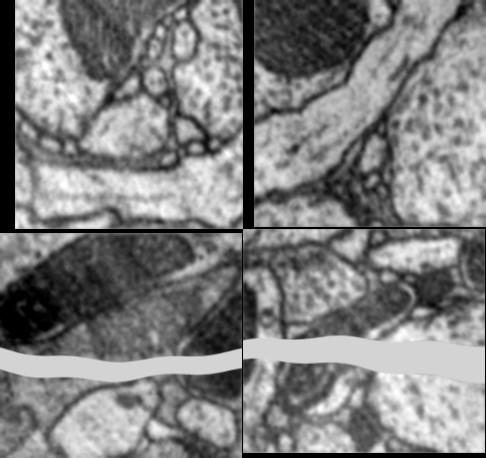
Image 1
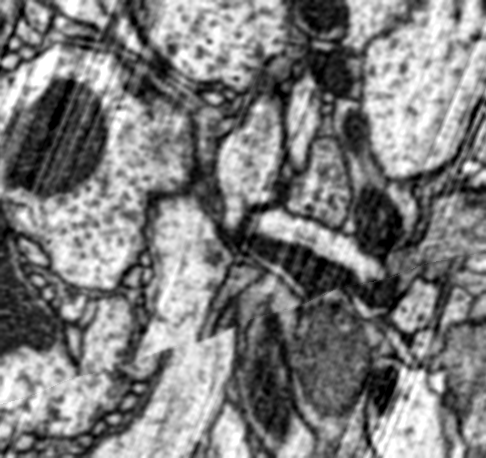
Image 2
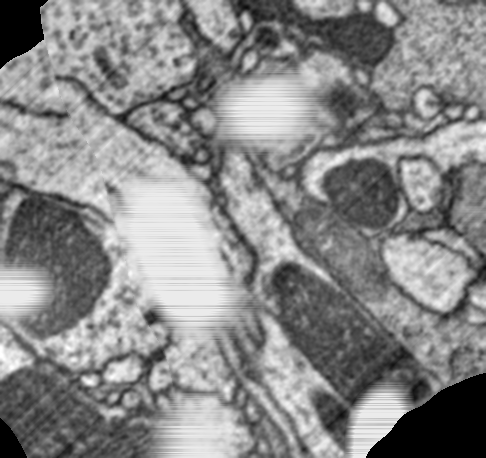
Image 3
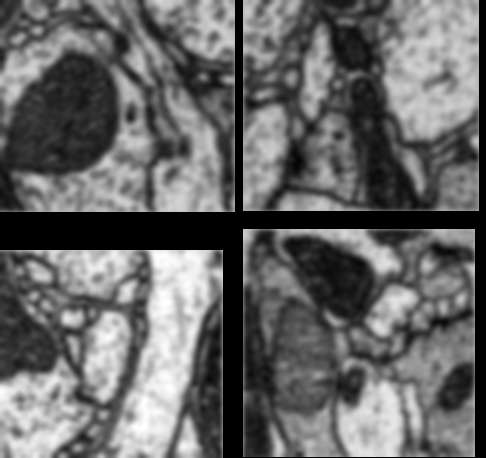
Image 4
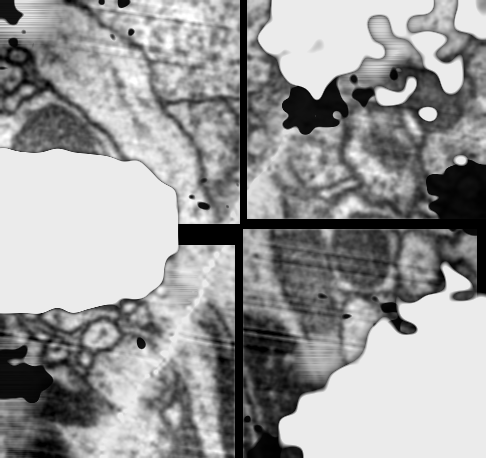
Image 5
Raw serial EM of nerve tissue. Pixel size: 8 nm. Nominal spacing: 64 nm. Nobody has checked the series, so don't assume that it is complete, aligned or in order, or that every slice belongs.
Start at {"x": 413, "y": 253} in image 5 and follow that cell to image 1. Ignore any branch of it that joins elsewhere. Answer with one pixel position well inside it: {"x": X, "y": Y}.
{"x": 202, "y": 419}

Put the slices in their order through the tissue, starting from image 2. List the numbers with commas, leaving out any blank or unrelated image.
2, 4, 1, 3, 5

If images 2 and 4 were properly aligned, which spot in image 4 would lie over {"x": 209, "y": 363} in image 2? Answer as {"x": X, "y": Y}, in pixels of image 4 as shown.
{"x": 169, "y": 390}

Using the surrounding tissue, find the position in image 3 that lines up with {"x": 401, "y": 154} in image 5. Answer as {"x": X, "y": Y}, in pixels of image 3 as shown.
{"x": 352, "y": 100}

